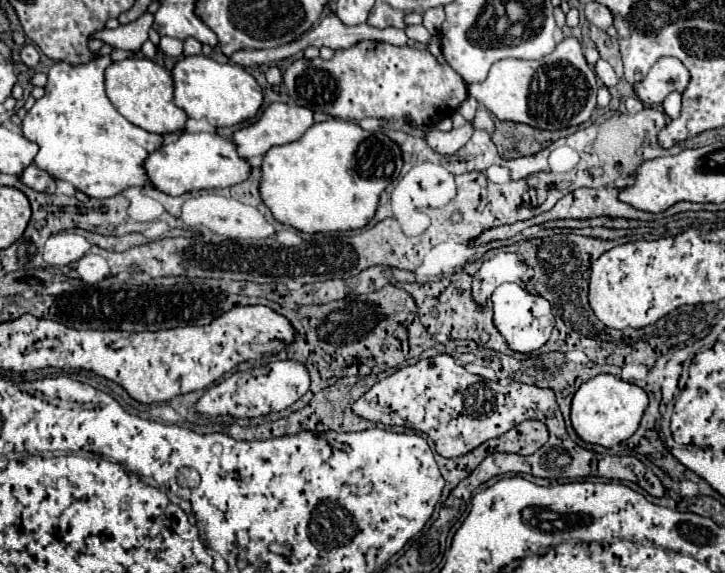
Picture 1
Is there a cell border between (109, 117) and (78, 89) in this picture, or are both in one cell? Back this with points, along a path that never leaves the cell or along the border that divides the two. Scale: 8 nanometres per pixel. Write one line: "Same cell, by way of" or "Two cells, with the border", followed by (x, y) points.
Same cell, by way of (93, 105)

